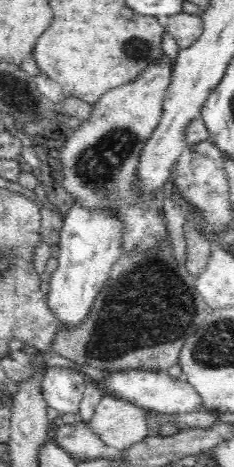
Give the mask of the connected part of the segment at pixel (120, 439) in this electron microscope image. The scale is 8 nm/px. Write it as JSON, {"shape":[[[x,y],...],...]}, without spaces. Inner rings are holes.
{"shape":[[[105,393],[101,403],[97,405],[95,419],[89,427],[101,437],[105,445],[125,451],[147,439],[145,415],[145,409]]]}

